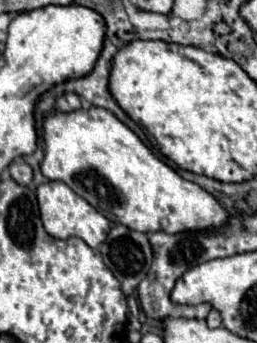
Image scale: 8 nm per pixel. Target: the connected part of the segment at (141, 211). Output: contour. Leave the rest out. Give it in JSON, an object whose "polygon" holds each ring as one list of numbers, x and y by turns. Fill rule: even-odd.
{"polygon":[[90,107,90,109,76,109,76,111,52,111,52,113,46,113,44,115,44,159,40,163,40,171,46,179,50,181,62,181,66,183,72,191,76,191,80,197,88,199,88,203,92,203,92,207,96,207,106,219,114,221,114,223,122,223,126,227,132,227,134,231,144,231,144,233,152,233,152,231,158,231,158,227,162,231,168,231,168,233,176,233,176,231,194,231,194,229,200,229,200,227,216,227,216,223,224,223,224,207,212,197,208,195,204,189,196,187,196,183,190,183,186,179,182,179,174,169,170,169,164,161,160,161,120,119,116,119,110,111,102,109,102,107]]}

